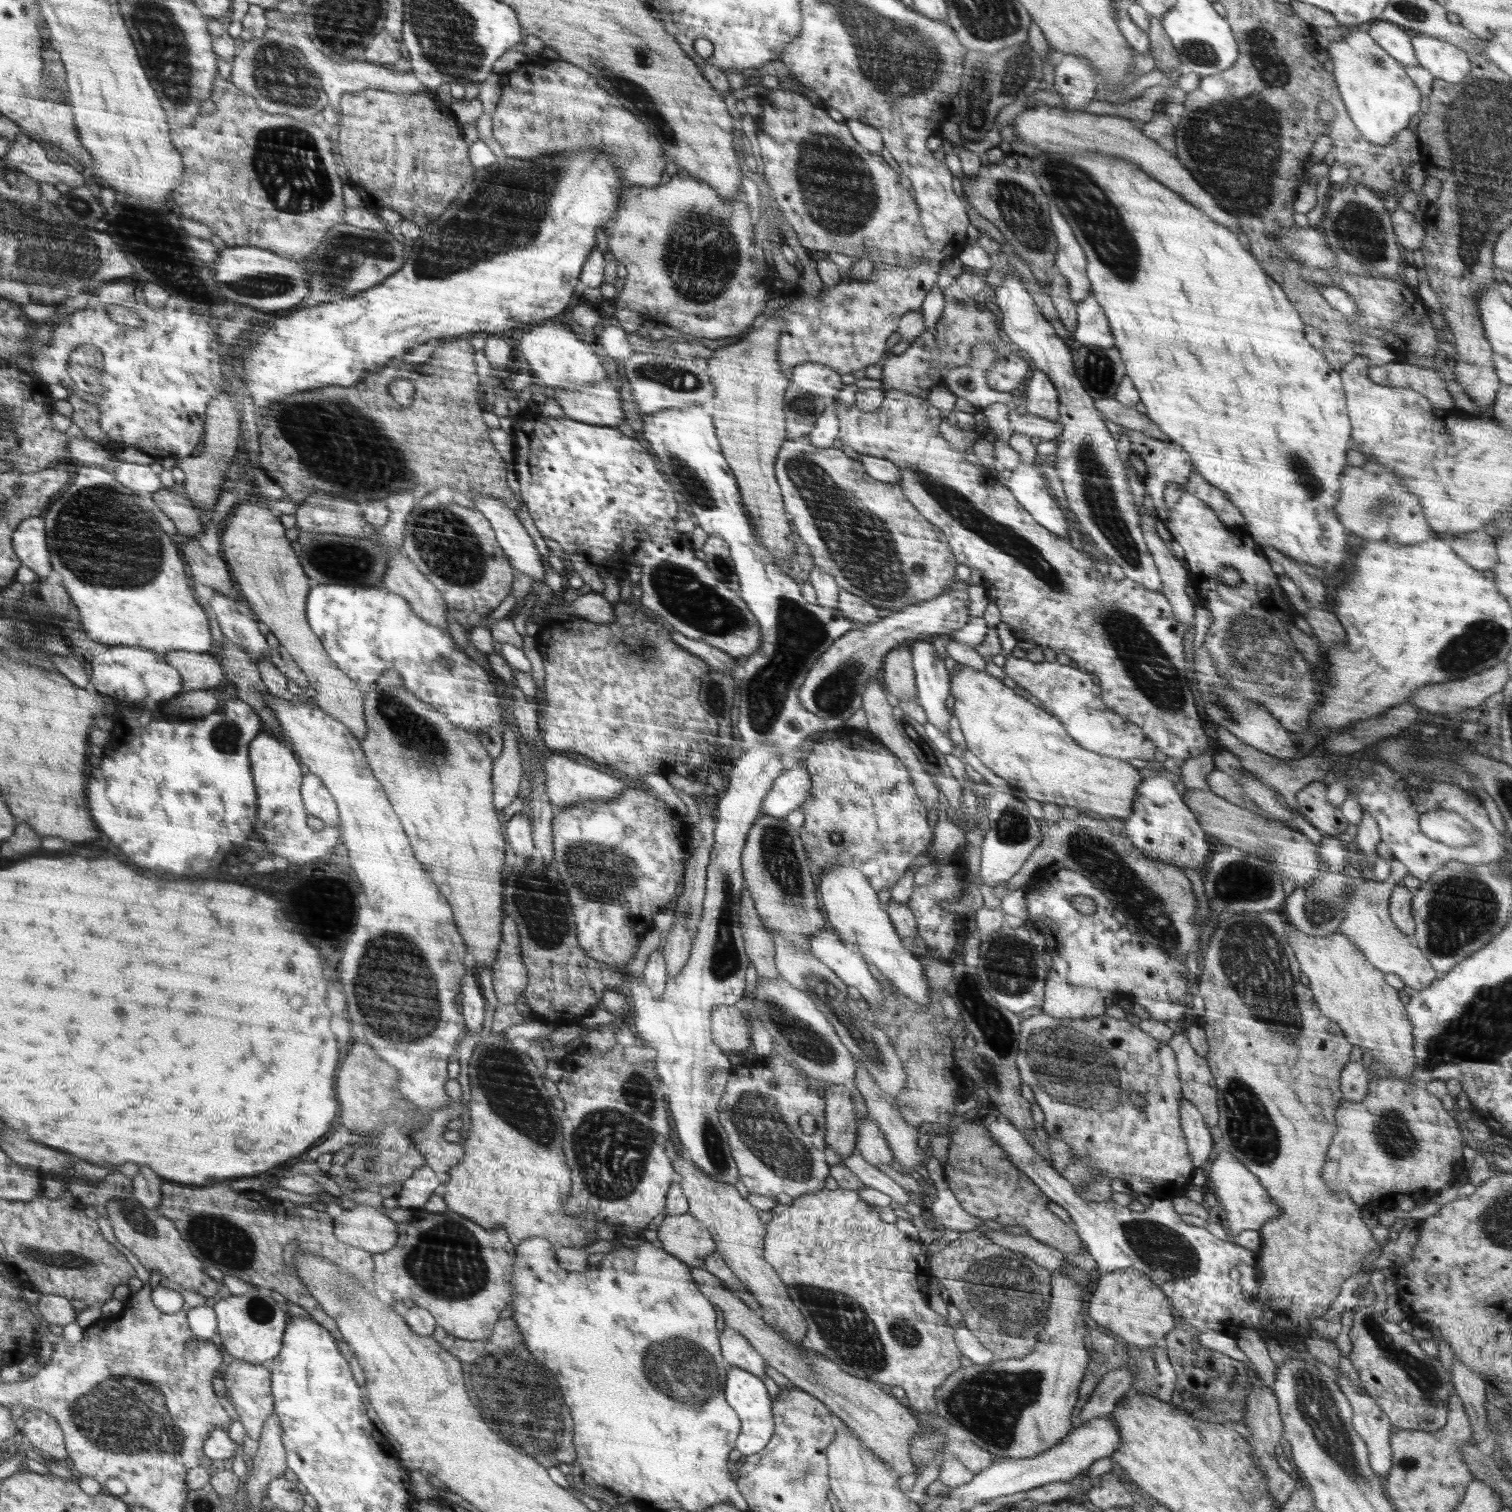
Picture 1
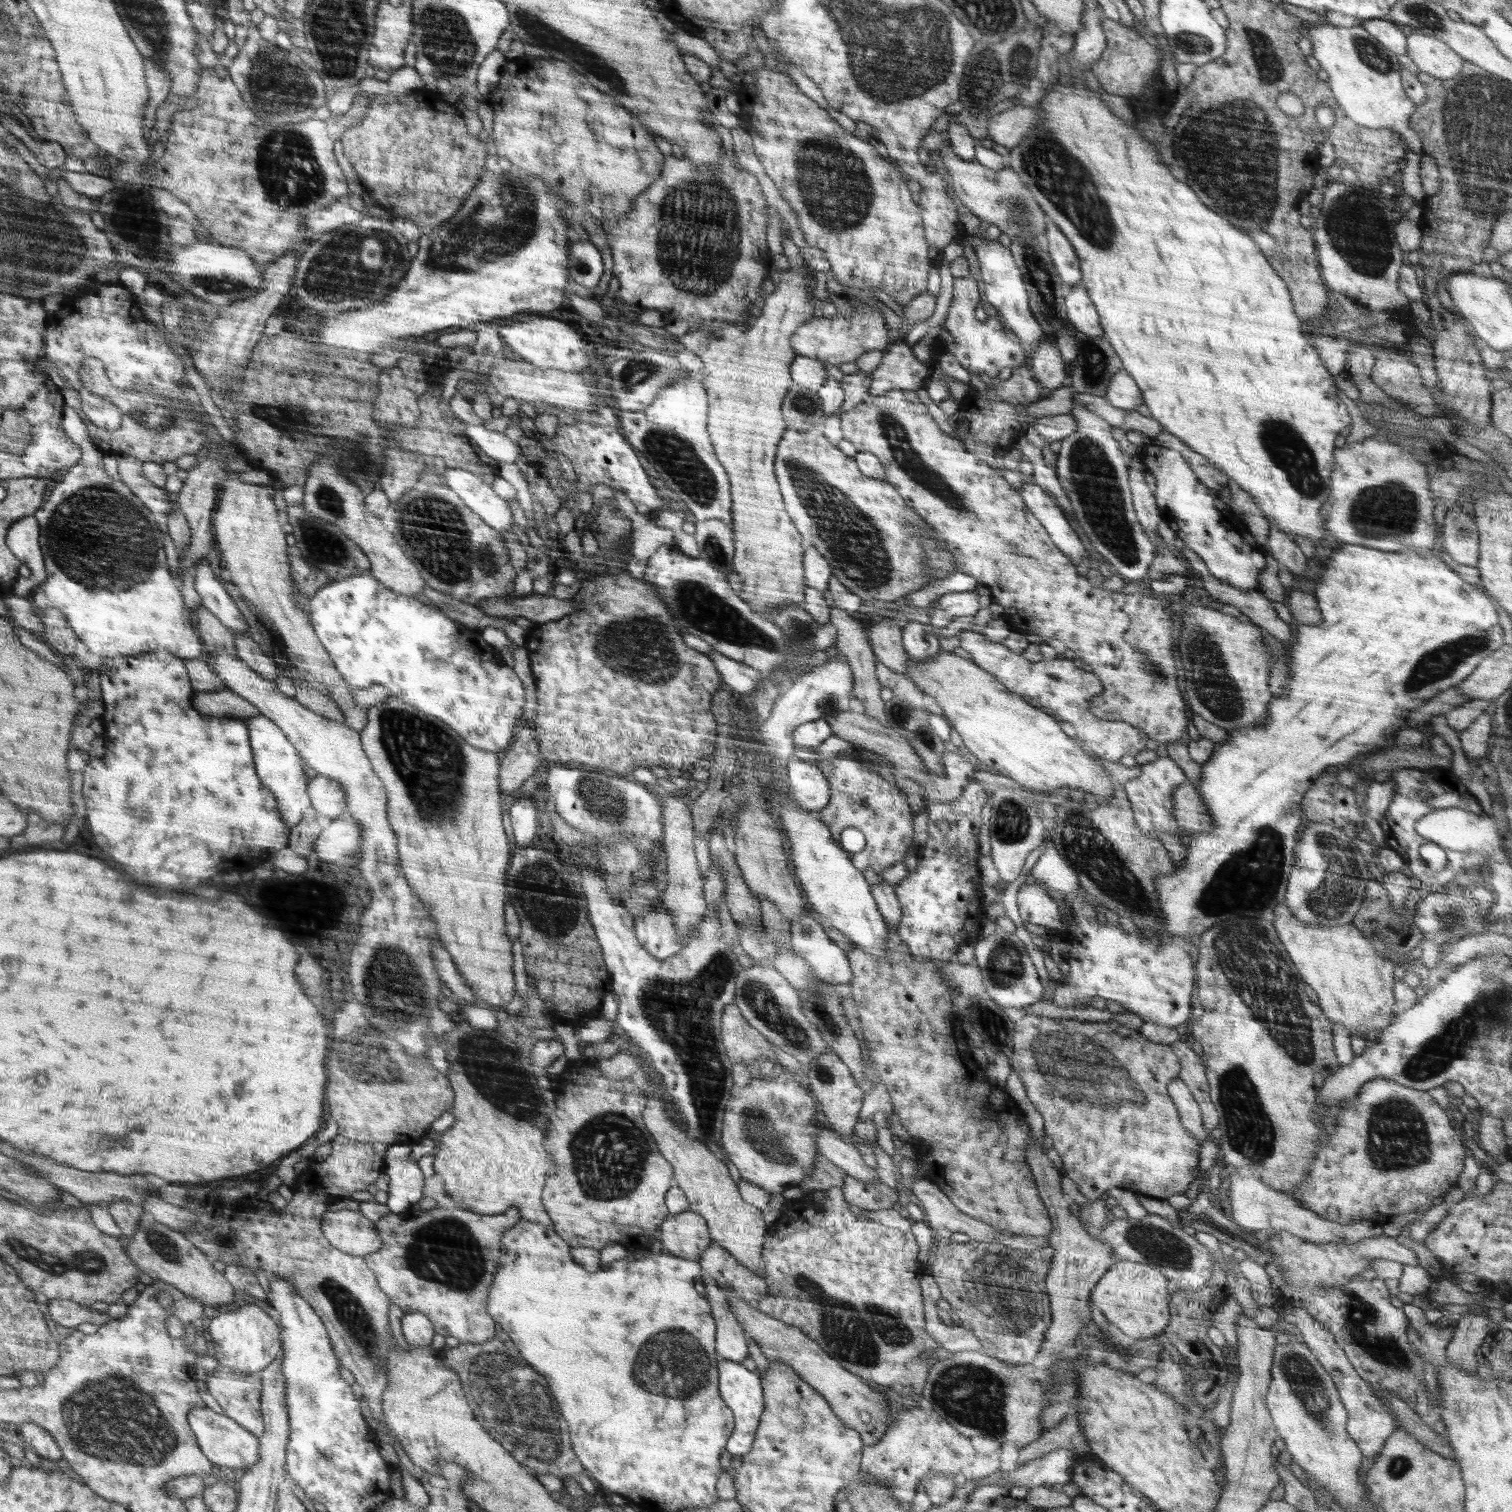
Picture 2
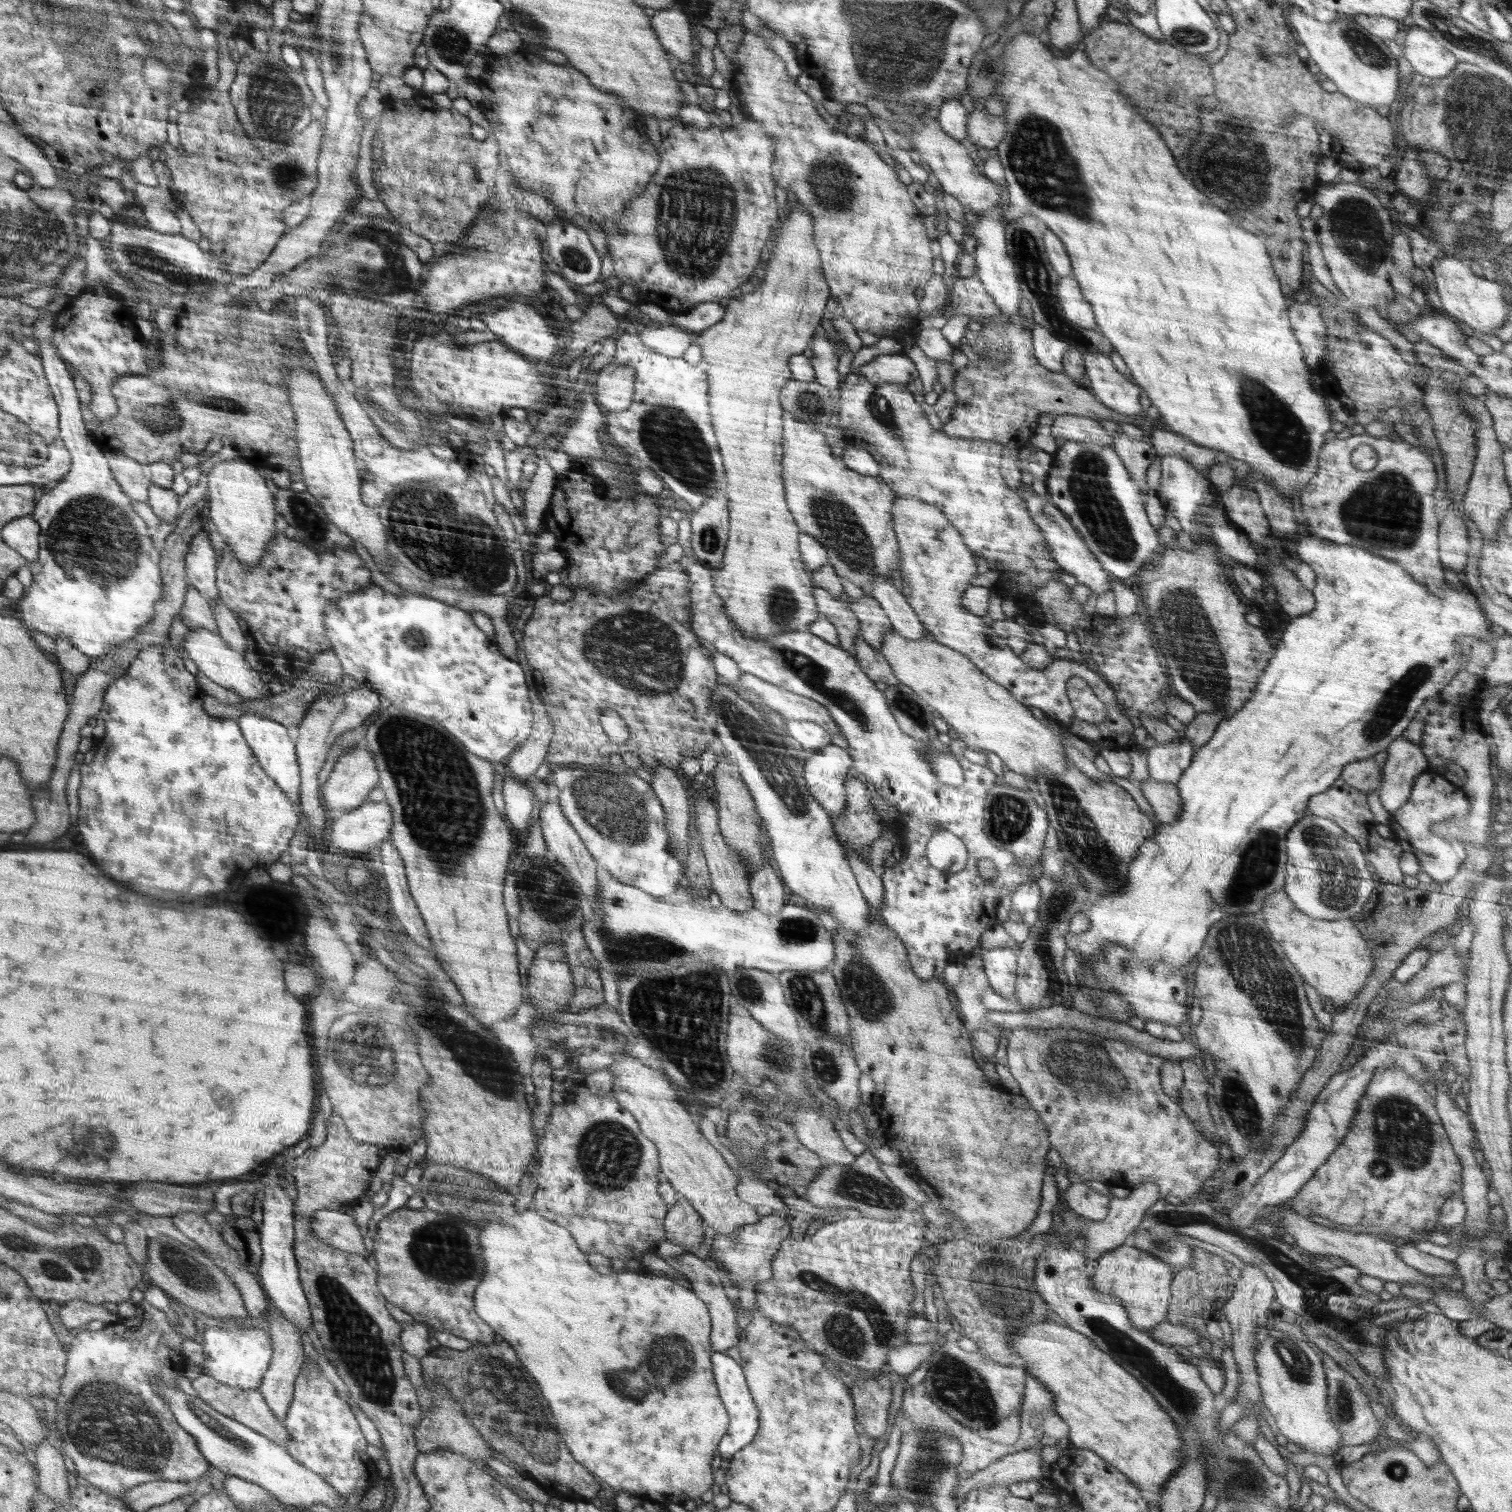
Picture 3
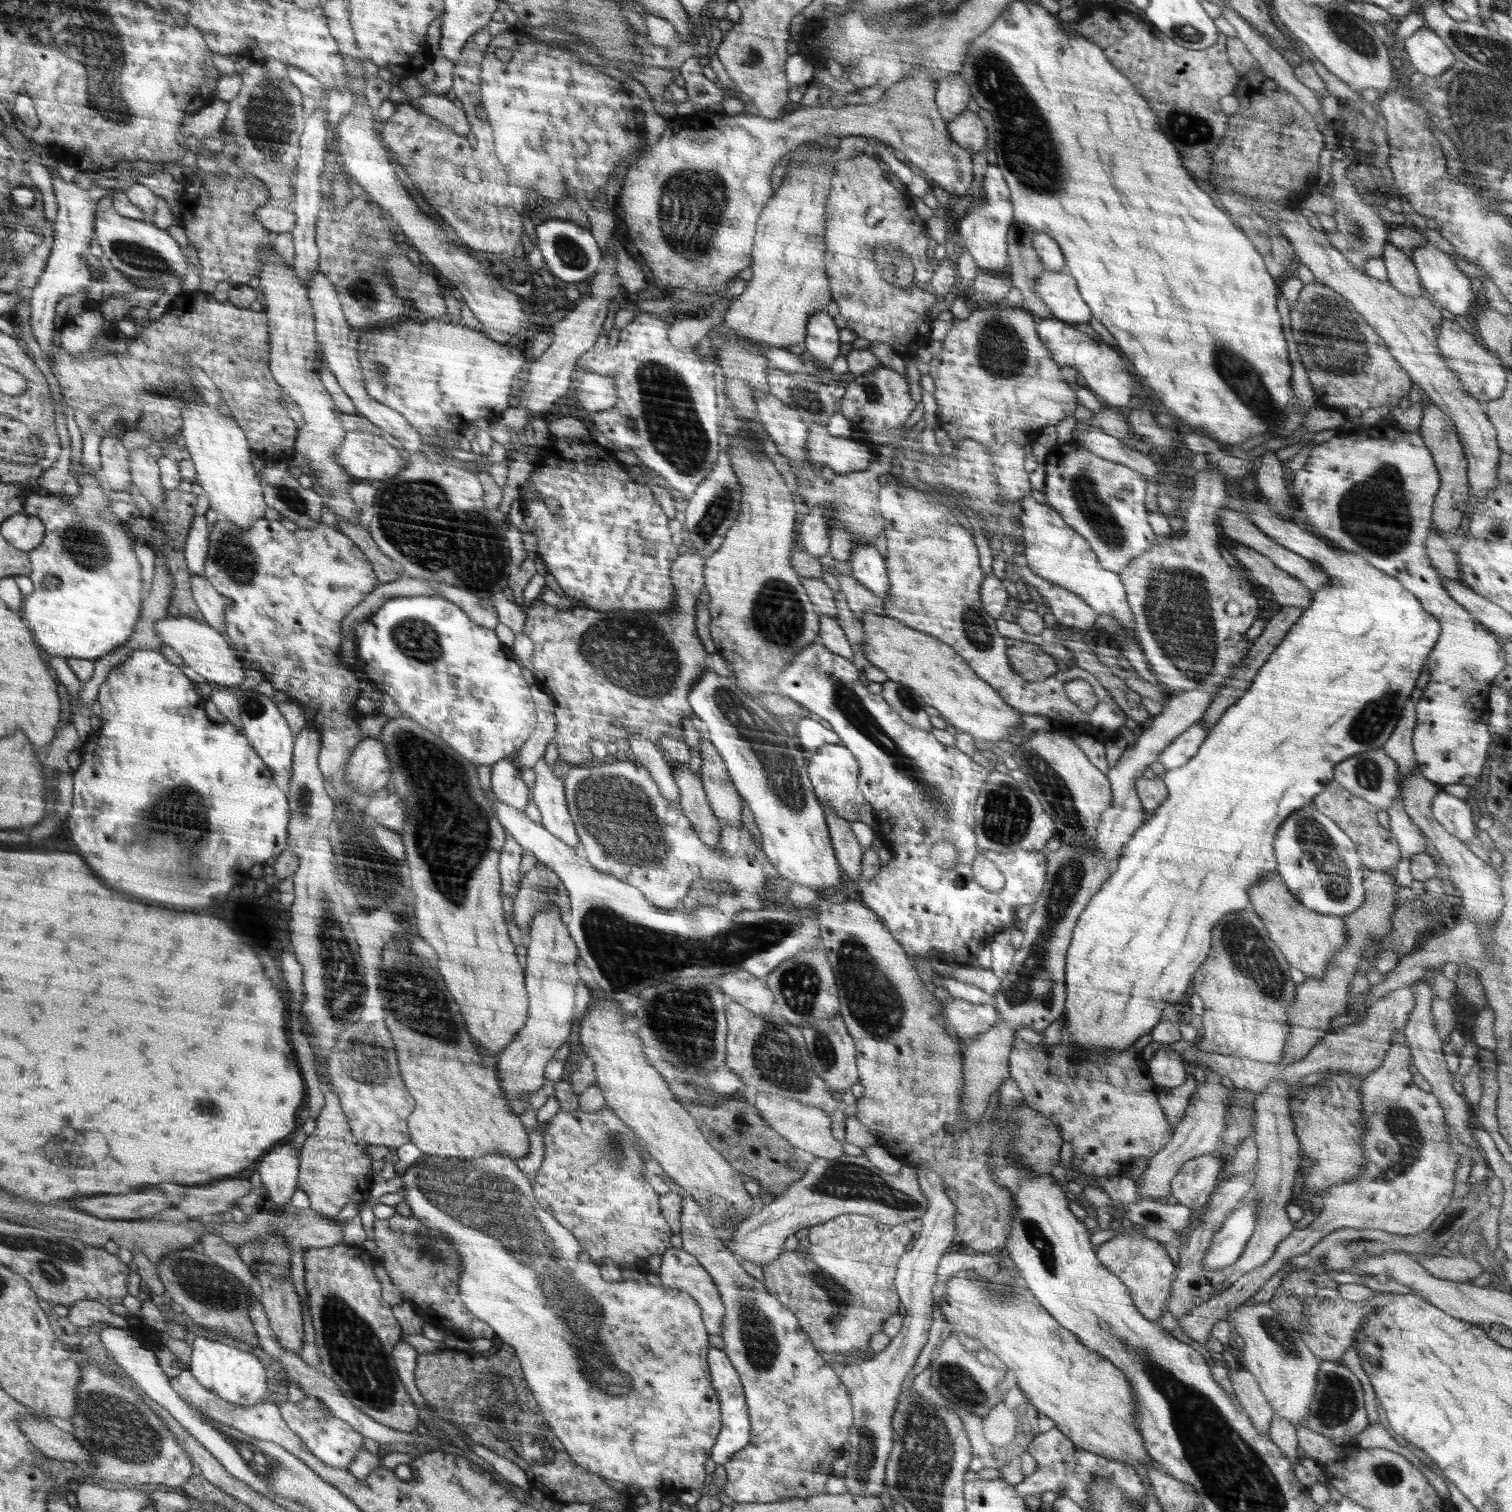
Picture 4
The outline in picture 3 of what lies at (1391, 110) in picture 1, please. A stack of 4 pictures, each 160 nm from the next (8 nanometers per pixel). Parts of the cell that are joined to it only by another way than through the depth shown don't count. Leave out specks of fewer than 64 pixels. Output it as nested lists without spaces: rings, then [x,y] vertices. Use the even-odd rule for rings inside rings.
[[[1295,5],[1290,6],[1288,22],[1299,42],[1308,49],[1310,58],[1319,66],[1320,72],[1326,74],[1346,98],[1374,110],[1376,106],[1396,106],[1394,100],[1400,84],[1398,58],[1390,52],[1384,40],[1370,34],[1354,18],[1320,22]]]

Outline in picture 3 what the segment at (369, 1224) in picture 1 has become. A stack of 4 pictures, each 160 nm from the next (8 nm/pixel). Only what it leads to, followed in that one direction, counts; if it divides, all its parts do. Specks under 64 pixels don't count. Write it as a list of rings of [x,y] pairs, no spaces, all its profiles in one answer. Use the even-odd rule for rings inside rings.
[[[338,1209],[316,1211],[311,1219],[312,1230],[319,1240],[334,1248],[357,1255],[368,1255],[355,1220]]]

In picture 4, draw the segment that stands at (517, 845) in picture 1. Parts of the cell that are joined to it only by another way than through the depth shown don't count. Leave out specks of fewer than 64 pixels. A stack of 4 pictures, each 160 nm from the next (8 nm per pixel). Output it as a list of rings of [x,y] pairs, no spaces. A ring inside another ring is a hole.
[[[514,760],[491,764],[491,792],[501,803],[524,810],[531,799],[531,789],[521,779],[521,771]]]

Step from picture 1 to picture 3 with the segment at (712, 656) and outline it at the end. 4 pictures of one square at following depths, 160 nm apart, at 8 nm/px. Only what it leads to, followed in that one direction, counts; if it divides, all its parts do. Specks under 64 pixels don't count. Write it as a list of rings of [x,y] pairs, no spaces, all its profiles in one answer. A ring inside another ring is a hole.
[[[741,672],[734,688],[736,691],[742,690],[746,695],[749,692],[755,692],[760,696],[762,707],[780,713],[790,725],[794,723],[816,723],[830,735],[838,734],[840,736],[841,734],[837,724],[830,718],[828,710],[805,696],[788,692],[788,690],[784,690],[771,682],[766,682],[749,672]]]

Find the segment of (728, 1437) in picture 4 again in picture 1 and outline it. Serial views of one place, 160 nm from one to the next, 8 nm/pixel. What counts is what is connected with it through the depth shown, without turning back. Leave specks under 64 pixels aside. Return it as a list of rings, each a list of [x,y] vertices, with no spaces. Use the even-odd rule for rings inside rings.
[[[735,1367],[734,1372],[730,1372],[730,1384],[726,1384],[725,1387],[725,1400],[730,1400],[729,1405],[738,1416],[741,1416],[741,1434],[737,1438],[735,1449],[744,1456],[756,1455],[765,1449],[776,1431],[772,1409],[773,1401],[763,1380],[742,1368]]]

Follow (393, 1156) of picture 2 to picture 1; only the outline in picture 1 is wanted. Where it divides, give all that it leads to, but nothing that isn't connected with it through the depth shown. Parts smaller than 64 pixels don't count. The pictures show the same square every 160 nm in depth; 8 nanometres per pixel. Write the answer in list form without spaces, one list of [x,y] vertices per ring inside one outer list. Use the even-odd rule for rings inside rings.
[[[428,1165],[412,1174],[409,1180],[402,1183],[402,1190],[396,1197],[398,1206],[403,1209],[423,1207],[434,1194],[434,1189],[444,1182],[444,1177],[436,1174]]]

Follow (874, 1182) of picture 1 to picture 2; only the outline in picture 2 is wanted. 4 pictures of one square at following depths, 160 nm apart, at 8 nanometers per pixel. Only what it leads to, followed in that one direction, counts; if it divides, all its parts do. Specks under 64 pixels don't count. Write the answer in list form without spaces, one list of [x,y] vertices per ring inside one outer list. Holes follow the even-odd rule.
[[[827,1125],[817,1132],[816,1143],[820,1154],[831,1160],[834,1166],[841,1168],[848,1175],[864,1182],[878,1181],[882,1183],[876,1169],[863,1161],[856,1147],[837,1132],[828,1128]]]

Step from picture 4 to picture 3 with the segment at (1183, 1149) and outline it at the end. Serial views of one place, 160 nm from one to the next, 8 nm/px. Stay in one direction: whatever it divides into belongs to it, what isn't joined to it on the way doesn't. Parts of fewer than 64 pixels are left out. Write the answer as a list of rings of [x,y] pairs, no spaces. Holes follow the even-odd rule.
[[[1146,1179],[1144,1183],[1131,1189],[1130,1194],[1126,1198],[1113,1197],[1109,1202],[1109,1211],[1107,1217],[1099,1221],[1091,1221],[1090,1219],[1081,1218],[1073,1210],[1070,1211],[1066,1207],[1066,1211],[1062,1211],[1062,1218],[1058,1219],[1057,1231],[1060,1233],[1080,1232],[1081,1237],[1086,1239],[1086,1250],[1082,1253],[1087,1260],[1086,1265],[1093,1269],[1097,1260],[1107,1252],[1117,1249],[1120,1245],[1124,1245],[1124,1240],[1130,1234],[1141,1226],[1141,1220],[1145,1215],[1146,1209],[1156,1204],[1160,1199],[1159,1188],[1154,1179]]]

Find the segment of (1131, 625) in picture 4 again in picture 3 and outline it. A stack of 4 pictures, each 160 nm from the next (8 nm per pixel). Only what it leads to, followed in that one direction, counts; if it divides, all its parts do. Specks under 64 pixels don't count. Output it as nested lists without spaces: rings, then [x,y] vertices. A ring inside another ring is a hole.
[[[1037,494],[1036,496],[1028,495],[1025,498],[1025,503],[1027,504],[1030,518],[1041,530],[1045,544],[1051,551],[1049,555],[1058,565],[1059,570],[1066,572],[1066,574],[1072,574],[1078,581],[1078,584],[1085,584],[1090,588],[1091,592],[1098,596],[1102,596],[1108,590],[1112,590],[1109,572],[1102,568],[1094,553],[1088,550],[1086,543],[1075,529],[1075,526],[1070,522],[1070,519],[1059,508],[1056,508],[1047,497],[1042,498]]]

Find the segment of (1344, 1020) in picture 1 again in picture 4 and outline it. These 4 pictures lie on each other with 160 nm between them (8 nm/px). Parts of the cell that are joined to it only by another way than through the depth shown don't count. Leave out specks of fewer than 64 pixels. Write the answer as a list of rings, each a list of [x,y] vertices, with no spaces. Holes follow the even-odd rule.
[[[1270,873],[1266,880],[1248,888],[1250,909],[1262,919],[1270,940],[1279,948],[1290,967],[1296,968],[1308,977],[1321,979],[1338,949],[1346,942],[1347,928],[1343,917],[1320,915],[1299,904],[1282,882],[1281,876]]]

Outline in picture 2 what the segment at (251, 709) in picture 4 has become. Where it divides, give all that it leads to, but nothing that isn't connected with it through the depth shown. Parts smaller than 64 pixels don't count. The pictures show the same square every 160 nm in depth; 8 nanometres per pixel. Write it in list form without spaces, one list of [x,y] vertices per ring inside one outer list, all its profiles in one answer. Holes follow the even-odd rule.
[[[262,716],[251,717],[246,720],[249,730],[249,743],[253,752],[253,761],[257,767],[257,775],[262,784],[269,788],[277,800],[277,807],[281,812],[282,820],[291,830],[297,826],[302,818],[302,808],[306,808],[306,774],[302,770],[302,760],[296,754],[296,746],[286,733],[273,720]]]

